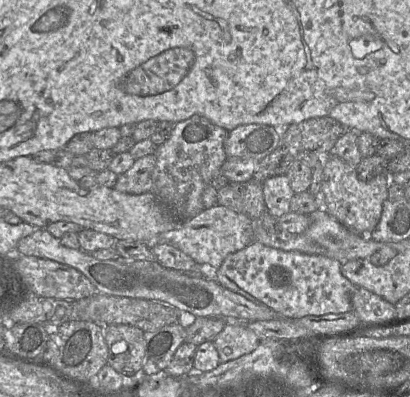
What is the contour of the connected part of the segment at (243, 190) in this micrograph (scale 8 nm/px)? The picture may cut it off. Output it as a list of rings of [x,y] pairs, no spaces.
[[[251,179],[244,183],[227,183],[218,190],[217,204],[225,206],[237,213],[245,214],[250,219],[259,218],[267,210],[262,191],[262,183]]]

